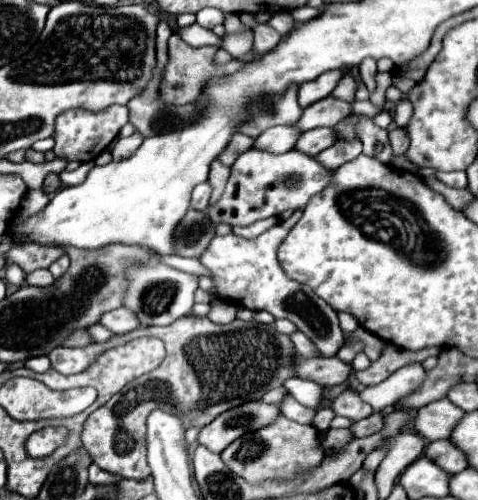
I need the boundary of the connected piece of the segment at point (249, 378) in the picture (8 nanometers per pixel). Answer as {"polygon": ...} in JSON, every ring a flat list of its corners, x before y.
{"polygon":[[202,316,178,318,172,326,164,328,136,328,122,336,112,336,102,344,90,344,84,348,56,348,48,354,52,368,60,374,82,372,100,352,114,346,126,344,126,338,156,336,166,346,164,362,150,374,144,374,118,394,110,398,108,404,90,414,84,424,82,442,92,462,120,478,146,480,150,476,146,464,146,418,152,410,162,408,164,412,180,414,184,428,202,428,210,424,216,416,232,410,244,402,260,400,264,392,280,388,288,378,294,378,294,344,290,336,280,334,276,338,274,324,242,322,234,320,230,324,214,324]]}

